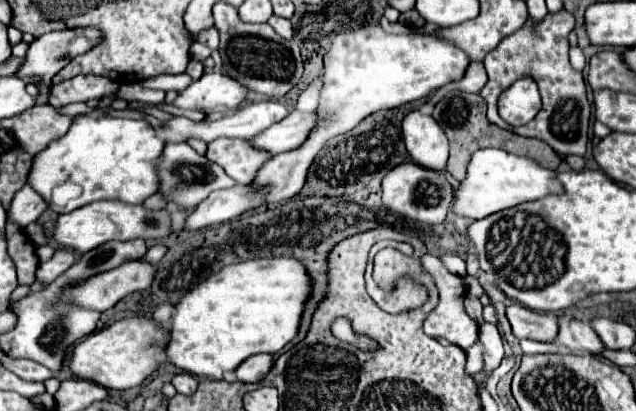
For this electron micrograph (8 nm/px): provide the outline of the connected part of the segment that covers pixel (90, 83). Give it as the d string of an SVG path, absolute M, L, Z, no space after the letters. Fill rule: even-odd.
M77 75L69 81L53 85L49 103L59 109L75 101L89 101L89 99L101 99L105 95L117 95L117 91L119 91L119 83L109 77Z

